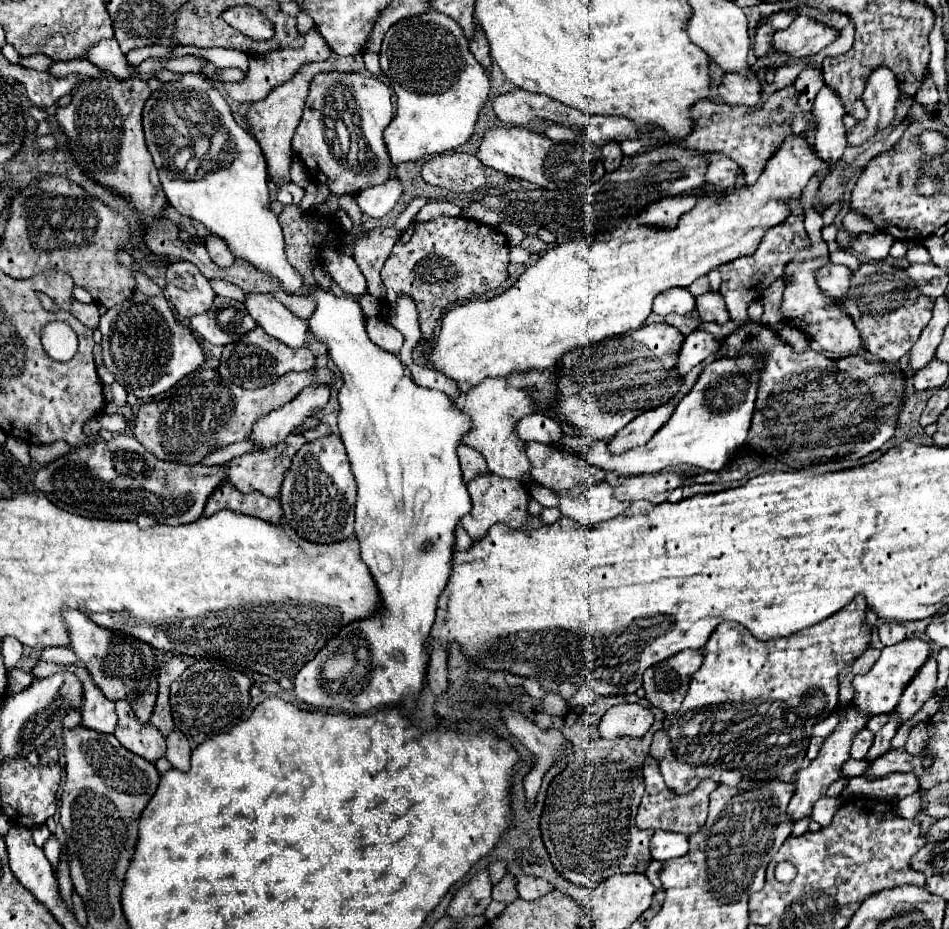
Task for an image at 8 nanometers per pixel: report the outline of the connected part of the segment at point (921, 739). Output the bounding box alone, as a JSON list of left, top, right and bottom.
[905,722,929,756]

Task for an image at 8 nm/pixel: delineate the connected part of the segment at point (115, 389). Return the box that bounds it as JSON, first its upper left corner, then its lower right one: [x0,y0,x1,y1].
[111,381,127,407]

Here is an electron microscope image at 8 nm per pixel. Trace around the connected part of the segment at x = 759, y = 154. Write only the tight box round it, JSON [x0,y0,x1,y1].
[677,86,815,184]

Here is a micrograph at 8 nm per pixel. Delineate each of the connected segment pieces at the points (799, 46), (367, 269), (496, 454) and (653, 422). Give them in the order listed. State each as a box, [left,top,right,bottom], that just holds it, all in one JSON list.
[[773,16,839,58],[343,226,403,300],[463,370,555,480],[607,404,673,454]]

